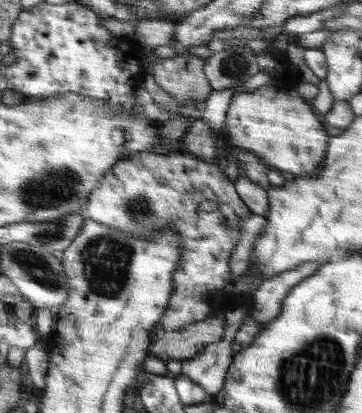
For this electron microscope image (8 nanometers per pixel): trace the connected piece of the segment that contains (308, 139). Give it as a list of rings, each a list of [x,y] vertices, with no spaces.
[[[295,83],[285,91],[264,85],[251,93],[237,93],[226,114],[226,127],[234,147],[251,151],[263,163],[298,177],[315,177],[319,173],[331,137],[312,103],[297,93]]]

